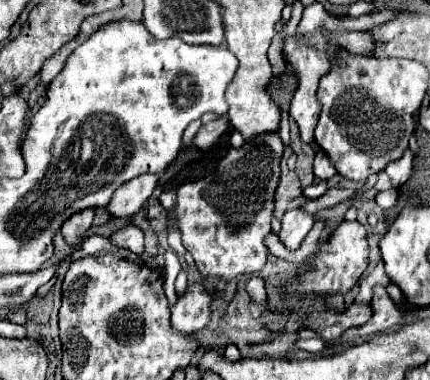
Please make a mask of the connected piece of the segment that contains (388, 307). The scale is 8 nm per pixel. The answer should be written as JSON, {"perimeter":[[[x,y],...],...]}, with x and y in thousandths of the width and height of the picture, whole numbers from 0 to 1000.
{"perimeter":[[[872,755],[863,813],[867,813],[863,839],[844,855],[826,855],[826,861],[802,866],[788,882],[784,903],[816,903],[816,897],[830,897],[830,892],[858,892],[858,887],[914,861],[933,839],[928,808],[914,797],[914,787],[900,776],[900,766],[891,755]]]}

